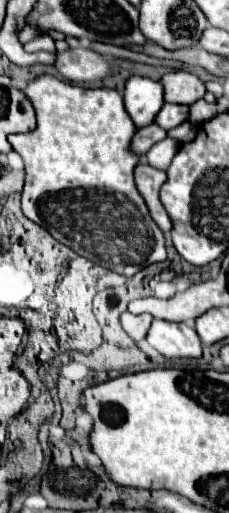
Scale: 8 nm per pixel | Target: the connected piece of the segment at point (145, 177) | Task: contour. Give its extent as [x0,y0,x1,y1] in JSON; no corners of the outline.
[135,160,171,234]

